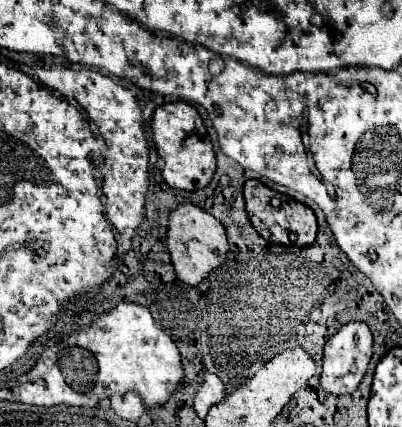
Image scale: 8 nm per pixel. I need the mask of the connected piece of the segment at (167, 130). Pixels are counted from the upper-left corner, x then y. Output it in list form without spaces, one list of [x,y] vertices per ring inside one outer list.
[[[184,101],[160,105],[152,119],[152,131],[154,131],[156,149],[164,159],[162,175],[170,187],[182,191],[196,191],[196,189],[204,189],[212,181],[216,171],[216,155],[208,131],[204,127],[204,121],[192,105]]]

